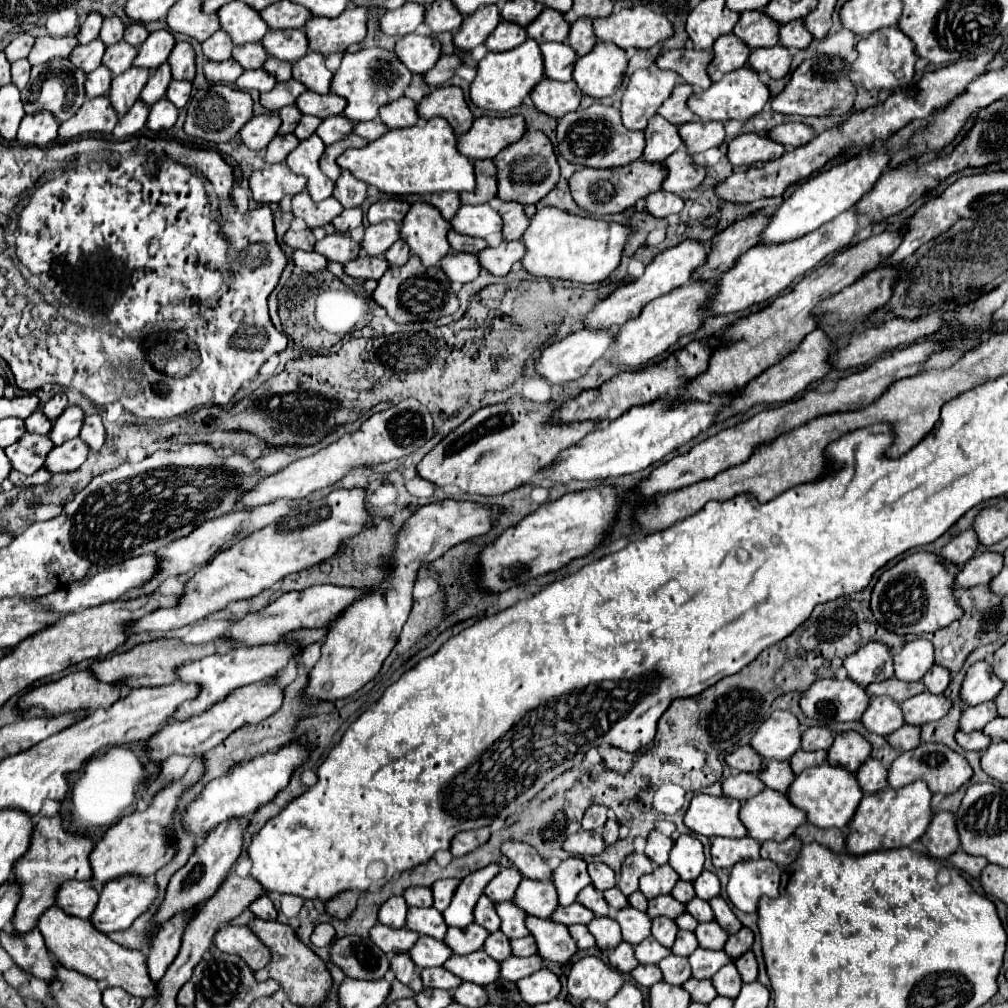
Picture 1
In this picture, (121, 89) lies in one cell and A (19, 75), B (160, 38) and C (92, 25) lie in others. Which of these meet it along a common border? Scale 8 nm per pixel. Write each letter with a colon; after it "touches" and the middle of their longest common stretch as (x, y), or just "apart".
A: apart
B: touches (142, 68)
C: apart

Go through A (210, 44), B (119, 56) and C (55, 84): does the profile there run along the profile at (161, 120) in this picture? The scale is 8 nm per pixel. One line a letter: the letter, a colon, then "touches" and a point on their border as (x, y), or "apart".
A: apart
B: apart
C: apart

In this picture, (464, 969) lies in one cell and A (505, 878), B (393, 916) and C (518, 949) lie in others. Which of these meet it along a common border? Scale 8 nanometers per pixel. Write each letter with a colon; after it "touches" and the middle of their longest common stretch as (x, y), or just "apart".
A: apart
B: apart
C: apart

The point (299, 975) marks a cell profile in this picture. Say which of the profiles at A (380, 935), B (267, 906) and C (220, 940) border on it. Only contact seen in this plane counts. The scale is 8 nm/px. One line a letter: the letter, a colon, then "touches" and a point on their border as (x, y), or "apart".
A: apart
B: touches (266, 919)
C: touches (263, 944)

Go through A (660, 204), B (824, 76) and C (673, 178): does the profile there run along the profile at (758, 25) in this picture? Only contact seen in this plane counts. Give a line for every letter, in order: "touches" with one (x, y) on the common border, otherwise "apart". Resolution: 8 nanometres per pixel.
A: apart
B: apart
C: apart

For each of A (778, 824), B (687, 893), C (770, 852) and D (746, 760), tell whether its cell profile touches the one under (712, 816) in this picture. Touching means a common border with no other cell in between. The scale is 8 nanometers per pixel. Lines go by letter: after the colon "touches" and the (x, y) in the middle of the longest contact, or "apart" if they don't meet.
A: touches (741, 820)
B: apart
C: apart
D: apart

